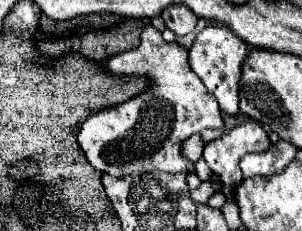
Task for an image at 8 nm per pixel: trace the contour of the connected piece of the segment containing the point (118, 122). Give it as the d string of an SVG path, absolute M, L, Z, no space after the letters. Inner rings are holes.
M147 25L141 33L139 47L103 59L101 65L113 75L147 77L149 87L129 101L97 111L83 121L77 141L91 167L109 173L111 177L129 175L133 169L189 173L193 165L189 159L183 159L179 151L181 143L207 127L223 129L221 109L215 95L207 91L203 81L189 67L189 49L177 41L167 43L161 37L161 31Z

